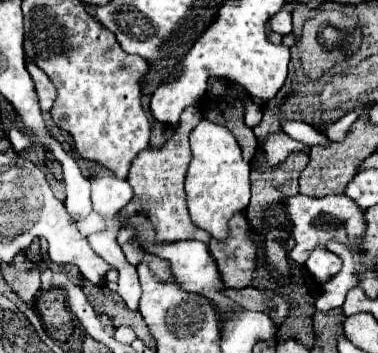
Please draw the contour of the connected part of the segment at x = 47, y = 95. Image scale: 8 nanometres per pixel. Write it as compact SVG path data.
M28 63L28 73L30 73L30 77L34 81L34 87L36 87L36 93L40 97L42 111L50 111L52 105L54 105L54 99L56 99L56 87L48 79L48 75L38 69L38 65Z

